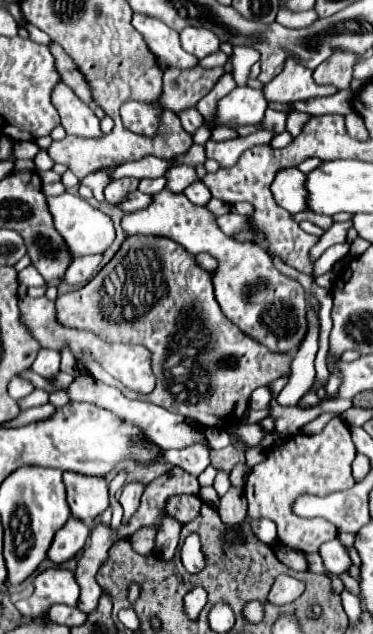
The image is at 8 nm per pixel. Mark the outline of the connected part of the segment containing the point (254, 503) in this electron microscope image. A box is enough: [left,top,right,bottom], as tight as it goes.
[245,422,355,552]

